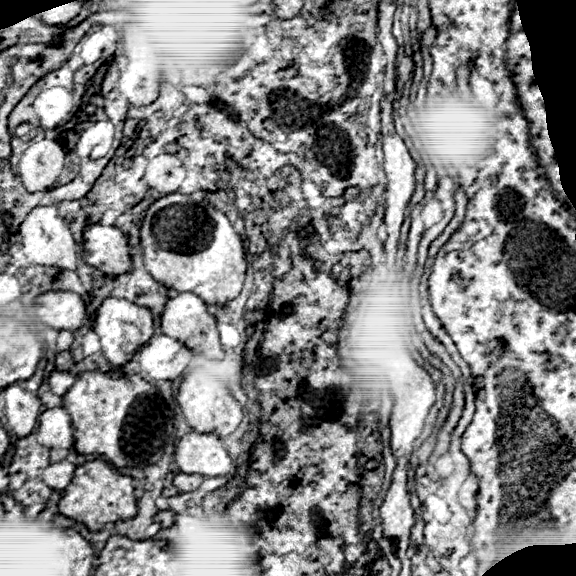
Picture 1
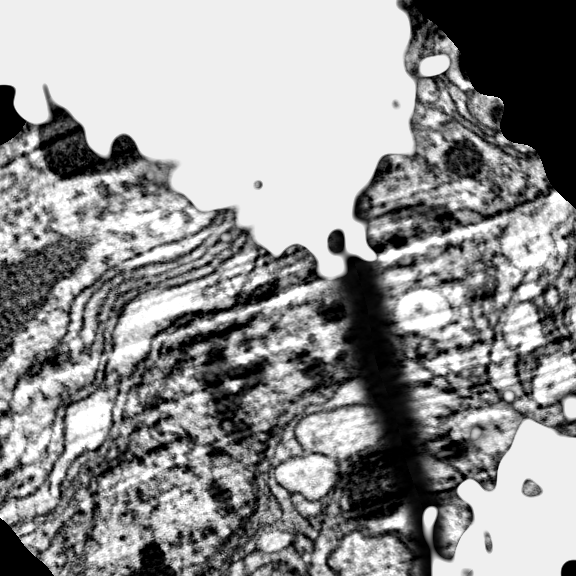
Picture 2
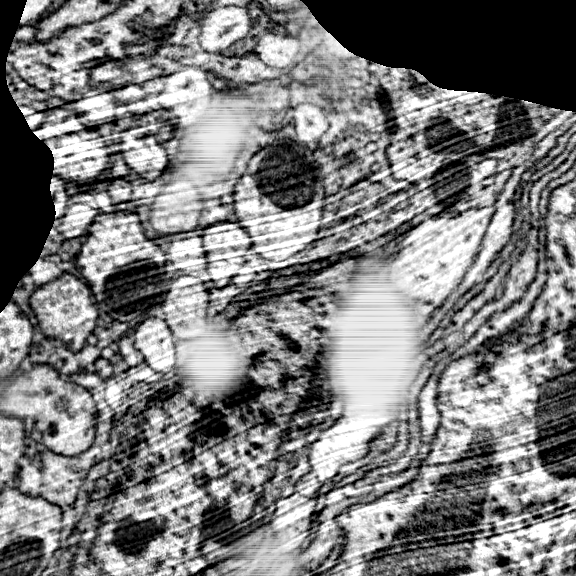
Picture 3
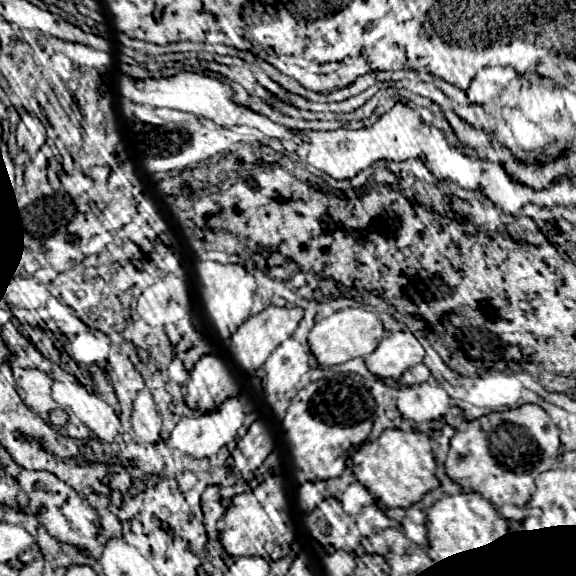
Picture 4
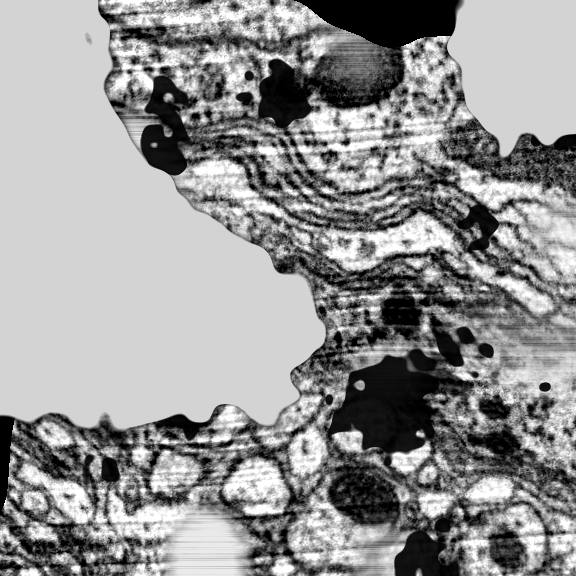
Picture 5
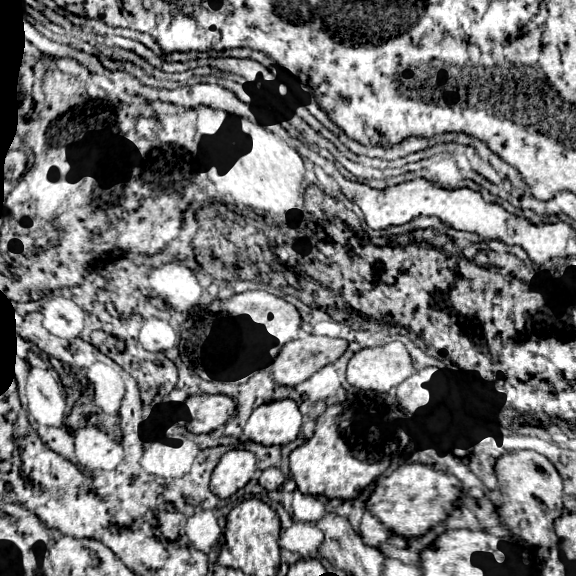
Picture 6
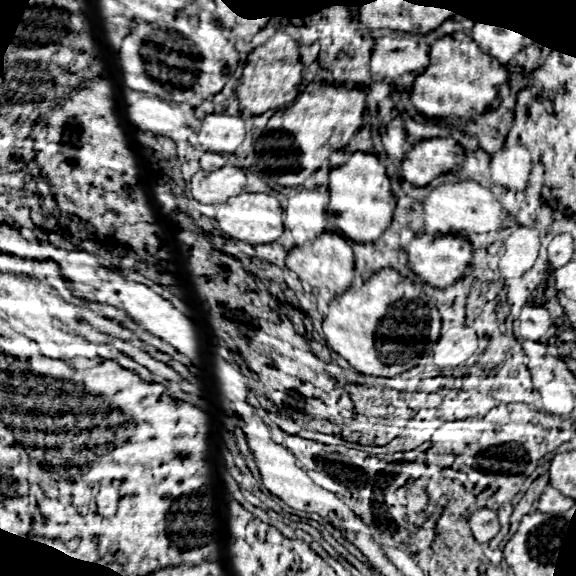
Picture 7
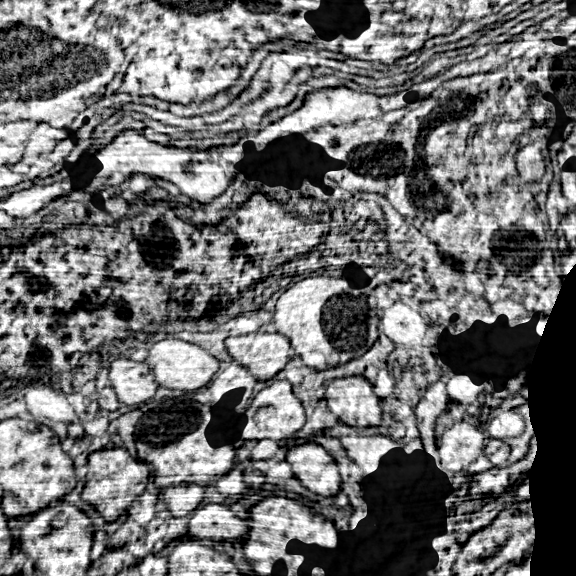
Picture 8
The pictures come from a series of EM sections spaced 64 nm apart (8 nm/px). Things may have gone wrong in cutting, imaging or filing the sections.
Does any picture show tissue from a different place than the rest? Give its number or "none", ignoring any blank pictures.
none

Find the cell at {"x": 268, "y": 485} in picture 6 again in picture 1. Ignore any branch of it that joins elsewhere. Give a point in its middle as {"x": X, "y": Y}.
{"x": 63, "y": 362}

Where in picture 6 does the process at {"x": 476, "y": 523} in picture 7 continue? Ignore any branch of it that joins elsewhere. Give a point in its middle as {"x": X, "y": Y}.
{"x": 14, "y": 164}

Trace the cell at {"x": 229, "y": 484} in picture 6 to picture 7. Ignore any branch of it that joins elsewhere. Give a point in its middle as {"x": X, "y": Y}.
{"x": 426, "y": 159}

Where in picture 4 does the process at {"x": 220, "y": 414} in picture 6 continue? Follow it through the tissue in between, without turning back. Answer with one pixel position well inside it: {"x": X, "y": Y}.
{"x": 213, "y": 380}

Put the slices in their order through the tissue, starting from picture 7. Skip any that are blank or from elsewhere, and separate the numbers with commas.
7, 4, 5, 8, 1, 2, 3, 6

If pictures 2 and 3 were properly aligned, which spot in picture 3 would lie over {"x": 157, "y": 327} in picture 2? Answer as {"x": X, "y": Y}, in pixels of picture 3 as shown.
{"x": 349, "y": 422}

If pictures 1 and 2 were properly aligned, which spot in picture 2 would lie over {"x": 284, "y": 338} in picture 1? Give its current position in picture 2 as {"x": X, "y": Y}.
{"x": 314, "y": 335}

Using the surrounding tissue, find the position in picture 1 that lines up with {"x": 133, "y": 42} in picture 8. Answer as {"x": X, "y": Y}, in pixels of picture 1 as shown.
{"x": 515, "y": 340}

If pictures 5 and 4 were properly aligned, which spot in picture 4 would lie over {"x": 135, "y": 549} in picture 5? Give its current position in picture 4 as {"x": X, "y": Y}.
{"x": 167, "y": 469}

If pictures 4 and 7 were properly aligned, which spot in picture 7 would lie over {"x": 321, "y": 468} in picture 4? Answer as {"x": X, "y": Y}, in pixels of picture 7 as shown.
{"x": 322, "y": 92}

